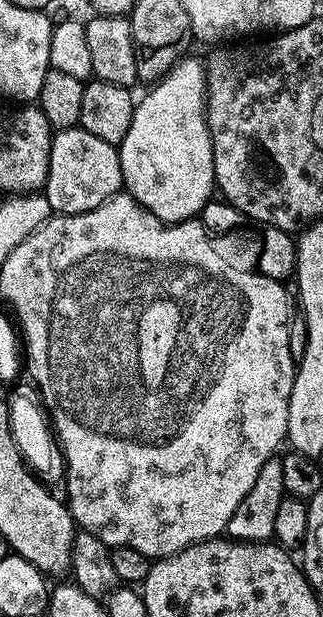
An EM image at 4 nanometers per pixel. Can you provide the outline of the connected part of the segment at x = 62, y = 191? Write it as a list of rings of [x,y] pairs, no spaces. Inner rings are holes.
[[[80,125],[54,133],[47,180],[43,187],[43,197],[51,204],[54,212],[91,212],[91,208],[99,208],[103,200],[118,193],[122,186],[123,172],[118,147],[107,144],[107,140],[99,140],[99,136],[91,136],[91,132],[81,129]]]

